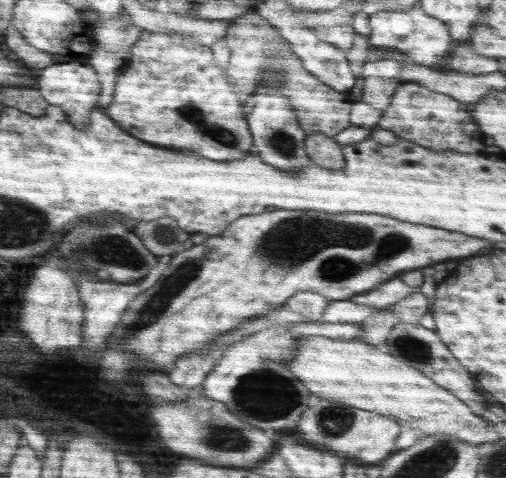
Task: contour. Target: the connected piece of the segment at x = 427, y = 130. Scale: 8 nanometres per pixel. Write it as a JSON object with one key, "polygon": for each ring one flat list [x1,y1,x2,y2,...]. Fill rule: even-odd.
{"polygon":[[403,84,393,93,391,106,385,110,379,128,396,133,399,141,411,141,432,151,450,150,454,153,485,154,484,132,465,110,465,103,447,94,437,94,419,84]]}

